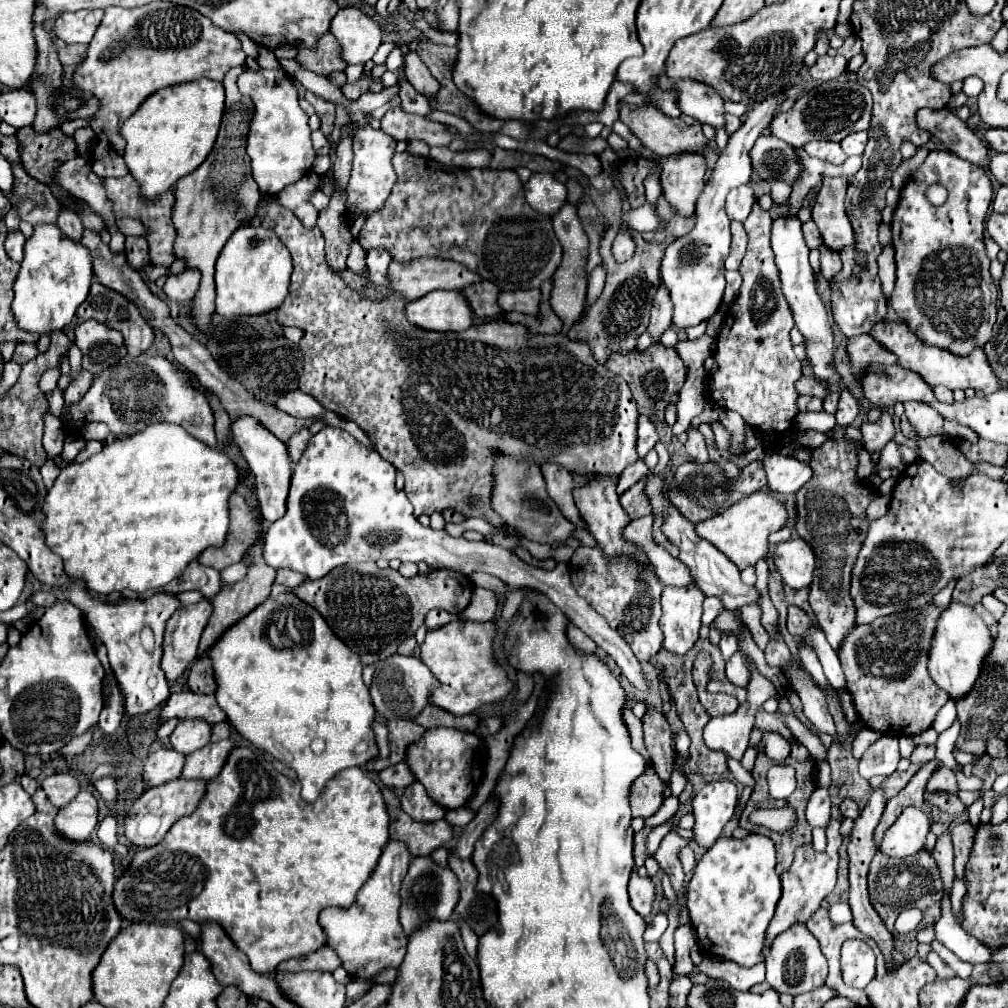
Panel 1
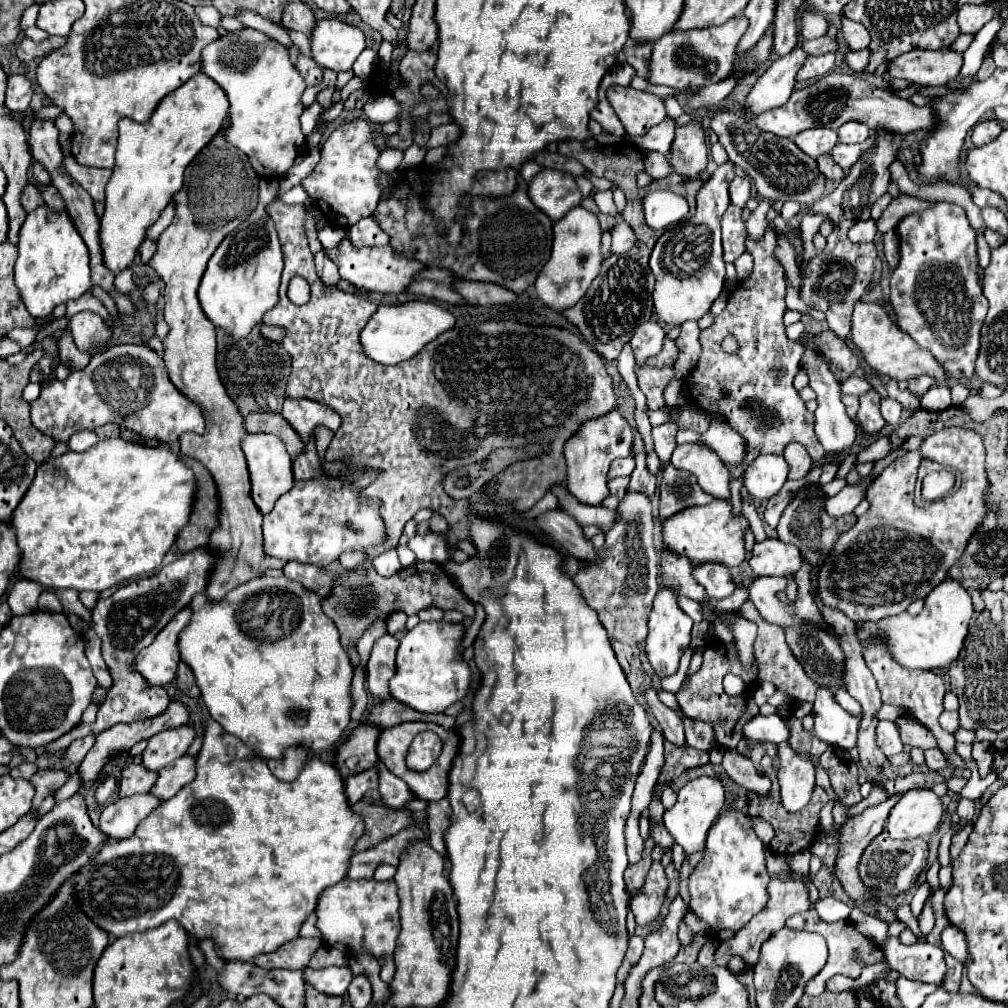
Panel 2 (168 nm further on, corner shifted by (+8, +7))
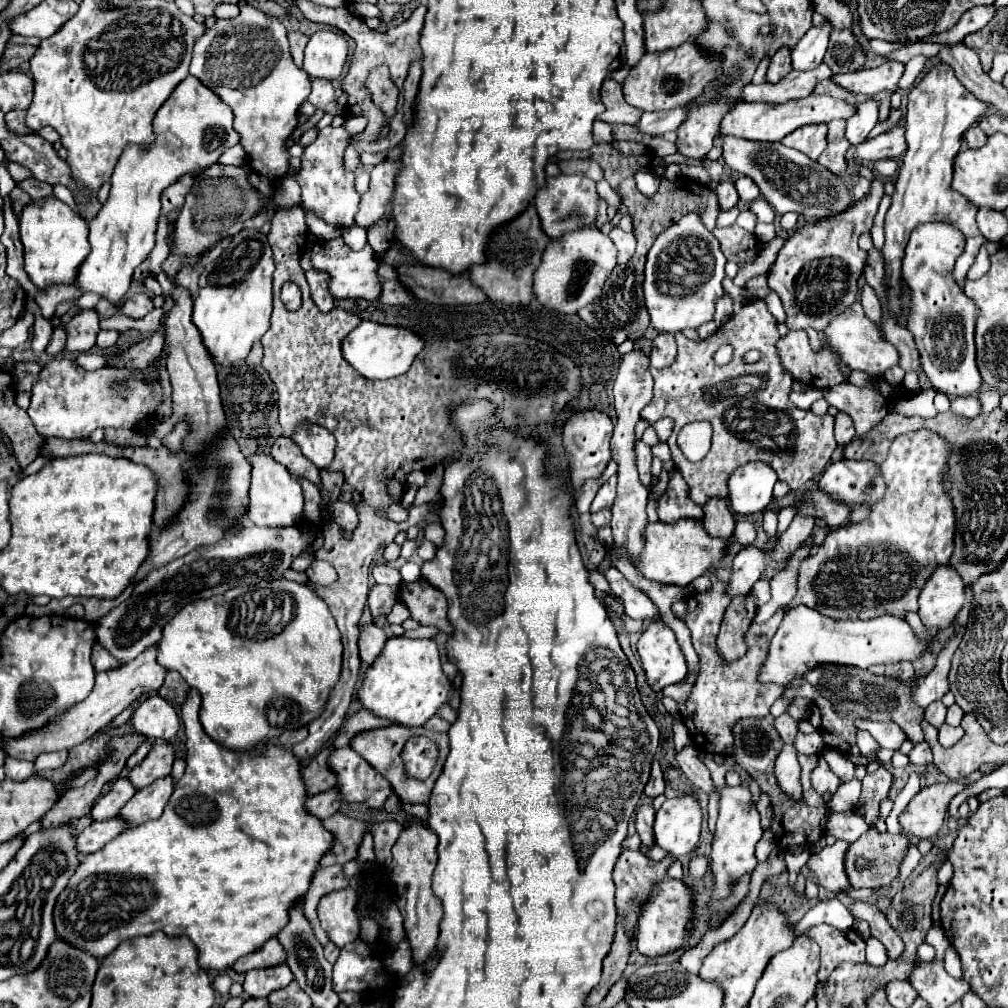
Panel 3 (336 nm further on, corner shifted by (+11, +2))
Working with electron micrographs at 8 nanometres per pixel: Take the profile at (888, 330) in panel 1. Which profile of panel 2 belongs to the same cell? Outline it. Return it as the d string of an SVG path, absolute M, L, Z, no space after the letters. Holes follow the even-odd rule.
M856 302L854 314L852 314L850 340L860 350L864 362L878 374L884 374L884 376L896 378L896 380L910 380L920 374L932 374L938 382L946 380L944 370L940 370L940 364L936 360L932 360L932 354L928 354L928 350L916 346L916 342L908 334L904 334L898 326L892 326L892 320L888 318L888 314L884 314L880 304Z

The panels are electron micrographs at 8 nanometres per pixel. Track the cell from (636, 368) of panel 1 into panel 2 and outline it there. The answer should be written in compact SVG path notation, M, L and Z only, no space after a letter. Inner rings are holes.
M666 336L666 338L664 338L664 348L662 348L662 352L660 352L658 356L650 358L648 364L650 364L650 366L658 366L658 368L660 368L660 366L666 366L666 364L674 364L676 358L678 358L678 354L680 354L680 352L676 352L676 350L678 350L676 342Z

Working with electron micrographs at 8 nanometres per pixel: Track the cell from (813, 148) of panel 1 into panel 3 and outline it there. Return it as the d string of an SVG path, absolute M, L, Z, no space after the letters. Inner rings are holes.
M805 125L799 127L797 131L789 133L781 143L787 147L793 147L805 155L809 155L813 161L817 161L817 157L825 151L825 139L827 135L827 125Z

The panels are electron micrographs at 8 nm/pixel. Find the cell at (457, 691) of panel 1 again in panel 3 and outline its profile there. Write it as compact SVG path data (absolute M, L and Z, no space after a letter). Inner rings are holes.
M393 637L369 667L359 689L359 699L365 709L379 717L387 717L405 727L419 727L425 725L425 721L431 719L443 703L447 703L451 689L451 681L441 669L441 657L435 639Z

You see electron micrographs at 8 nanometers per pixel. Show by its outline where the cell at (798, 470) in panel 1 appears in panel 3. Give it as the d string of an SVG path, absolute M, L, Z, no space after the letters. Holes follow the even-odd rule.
M751 461L733 471L729 477L729 501L733 511L753 515L765 511L773 499L777 473L761 461Z

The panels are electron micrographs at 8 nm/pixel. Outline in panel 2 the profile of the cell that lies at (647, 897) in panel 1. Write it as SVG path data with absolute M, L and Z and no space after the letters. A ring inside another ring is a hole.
M652 862L652 868L646 876L646 884L642 886L642 890L634 896L630 904L638 926L650 926L658 920L662 902L666 898L666 890L668 890L668 878L664 874L662 864Z

